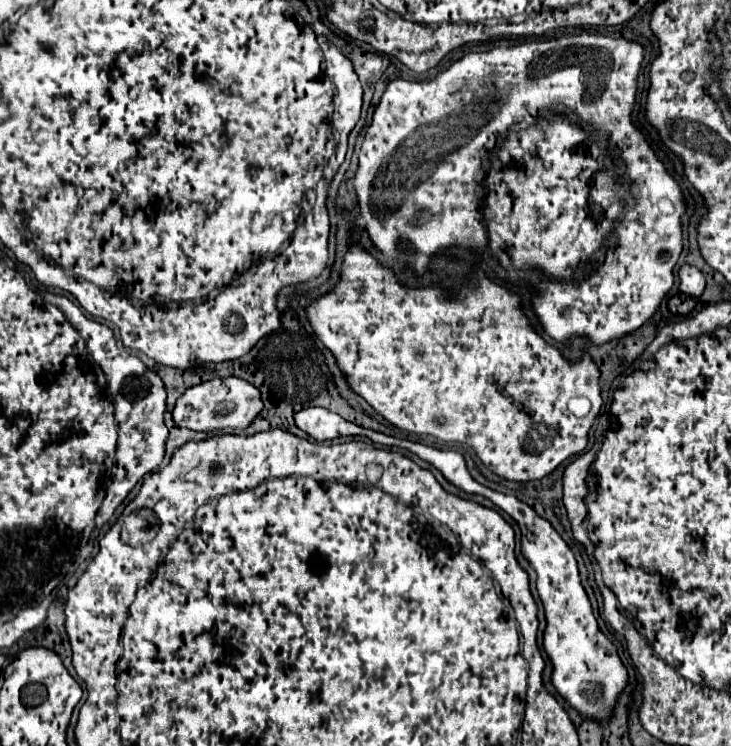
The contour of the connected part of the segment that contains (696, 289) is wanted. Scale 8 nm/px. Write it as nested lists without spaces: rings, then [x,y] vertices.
[[[692,265],[680,269],[680,291],[690,297],[700,297],[704,291],[704,275]]]

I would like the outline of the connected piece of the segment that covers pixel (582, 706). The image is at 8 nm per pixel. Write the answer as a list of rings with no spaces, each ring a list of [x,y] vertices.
[[[324,407],[302,409],[300,413],[294,415],[294,421],[296,421],[298,429],[308,433],[316,441],[330,441],[330,439],[348,437],[348,435],[364,435],[380,445],[390,445],[390,447],[394,445],[394,447],[408,449],[414,455],[418,455],[422,461],[426,461],[426,463],[434,465],[438,471],[442,471],[442,475],[456,487],[464,489],[466,493],[484,495],[494,505],[498,505],[502,511],[506,511],[520,525],[522,555],[536,571],[536,589],[538,589],[538,597],[540,597],[540,601],[544,605],[544,613],[546,613],[546,629],[544,629],[542,647],[548,655],[548,659],[552,661],[552,677],[550,677],[552,685],[562,695],[562,699],[582,715],[584,721],[596,721],[596,723],[612,721],[618,697],[628,687],[628,671],[622,665],[612,641],[598,629],[588,595],[580,583],[574,553],[566,545],[566,541],[558,535],[558,531],[550,525],[550,521],[542,519],[532,507],[518,501],[516,497],[496,493],[496,491],[476,483],[466,469],[464,457],[458,451],[440,451],[440,449],[426,447],[426,445],[420,445],[414,441],[396,439],[396,437],[384,435],[384,433],[378,433],[372,429],[364,429],[364,427],[358,427],[358,425],[342,419],[338,413],[332,413]]]

